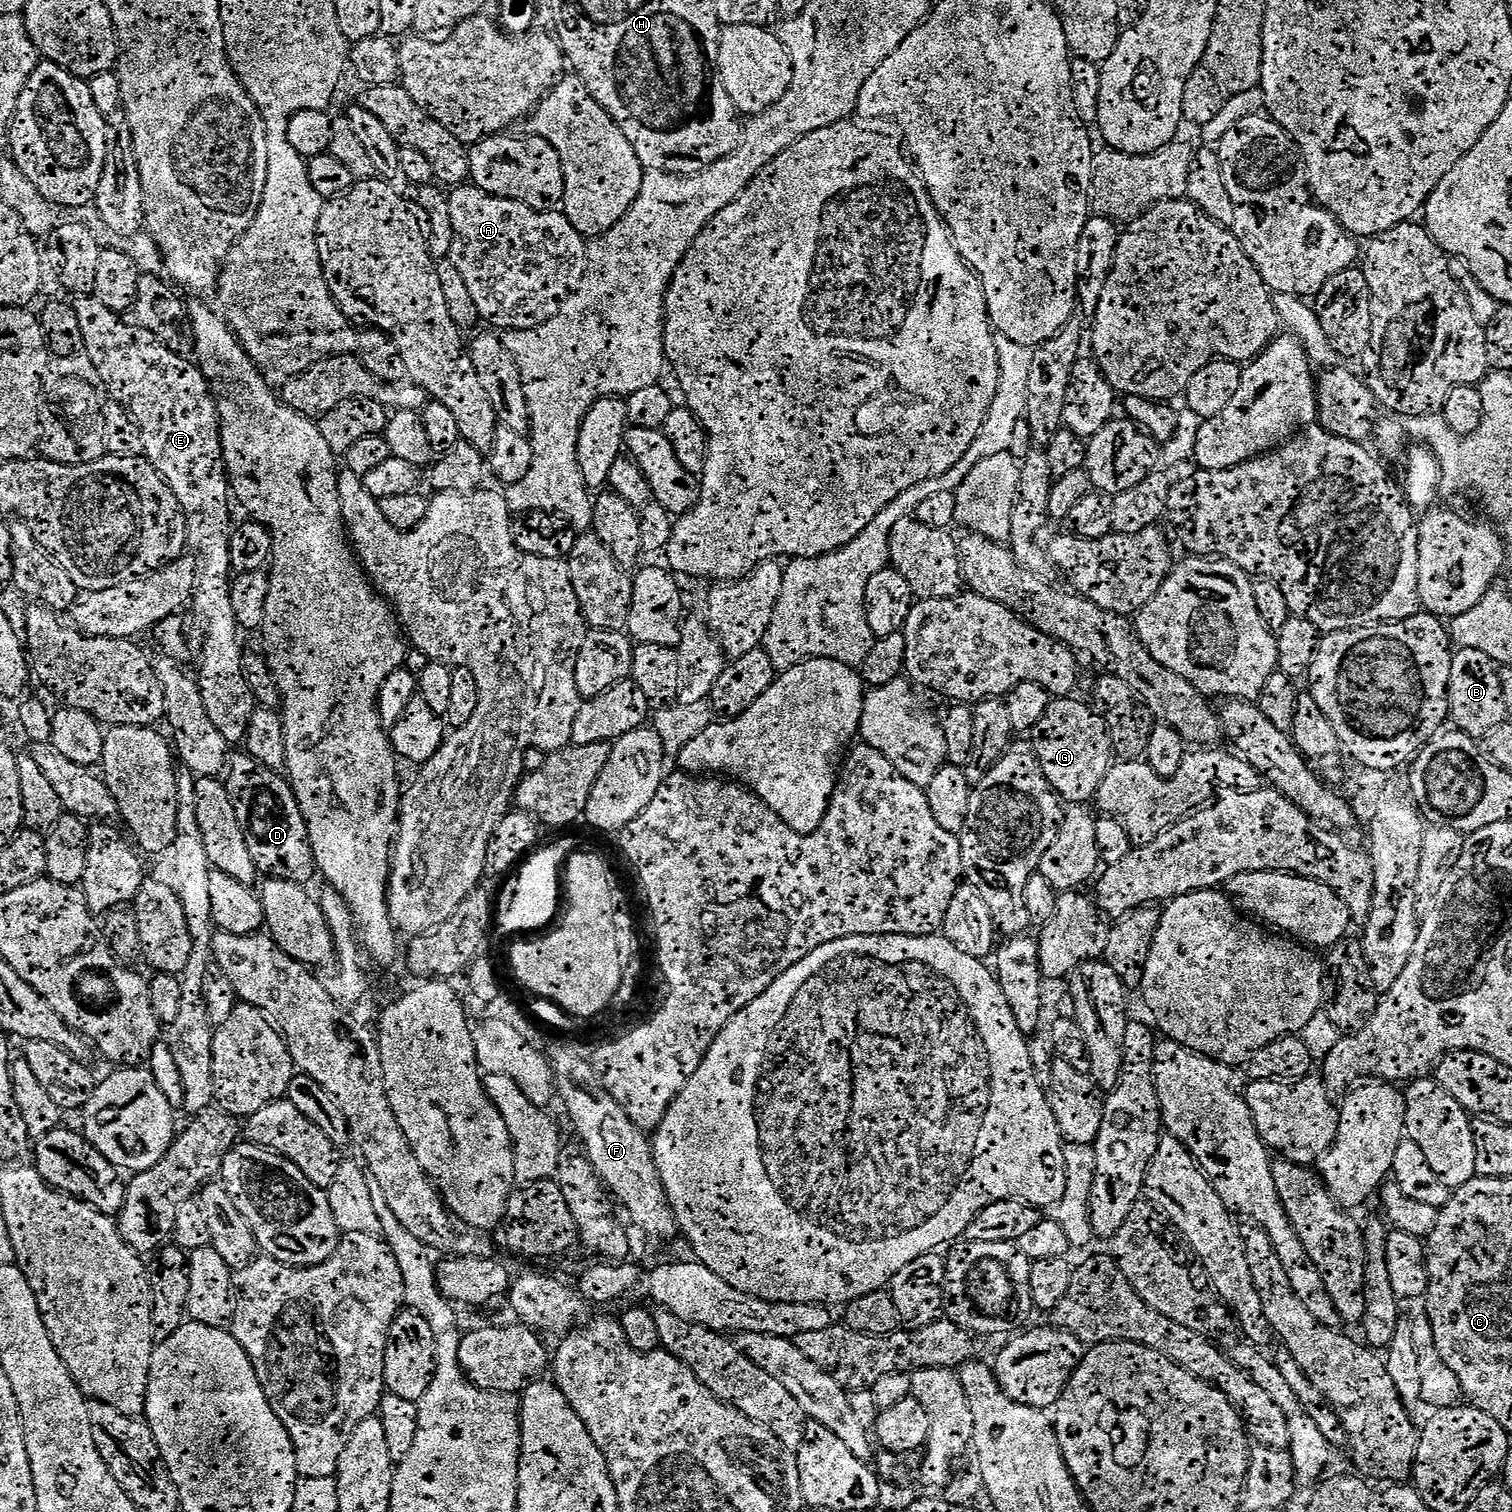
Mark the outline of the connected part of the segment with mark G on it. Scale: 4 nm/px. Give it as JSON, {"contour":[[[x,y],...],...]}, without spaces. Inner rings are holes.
{"contour":[[[1049,699],[1046,714],[1042,714],[1042,718],[1034,725],[1030,733],[1030,739],[1032,739],[1030,748],[1036,753],[1036,760],[1040,763],[1042,774],[1046,778],[1046,782],[1050,782],[1052,791],[1060,795],[1060,799],[1065,805],[1088,804],[1095,801],[1098,786],[1102,786],[1102,778],[1106,778],[1108,769],[1114,763],[1112,739],[1103,716],[1091,703],[1083,704],[1082,701],[1076,699]]]}

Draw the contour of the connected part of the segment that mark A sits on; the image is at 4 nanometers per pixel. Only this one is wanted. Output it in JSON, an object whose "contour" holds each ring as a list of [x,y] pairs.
{"contour":[[[465,182],[453,187],[447,193],[448,205],[450,206],[450,222],[452,223],[452,250],[450,261],[456,267],[456,272],[460,275],[460,280],[464,283],[464,288],[468,291],[468,296],[472,299],[472,304],[476,307],[476,312],[485,320],[485,325],[496,330],[526,330],[527,328],[537,328],[542,326],[554,314],[558,314],[561,304],[575,292],[577,286],[582,282],[584,271],[588,269],[588,244],[585,237],[570,223],[563,211],[553,210],[550,212],[539,212],[530,206],[526,206],[517,200],[507,200],[486,194],[486,190],[476,187],[471,182]]]}

